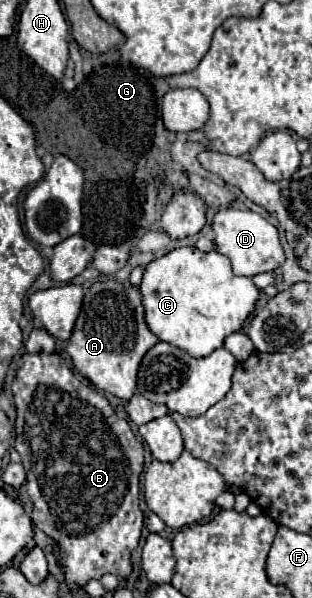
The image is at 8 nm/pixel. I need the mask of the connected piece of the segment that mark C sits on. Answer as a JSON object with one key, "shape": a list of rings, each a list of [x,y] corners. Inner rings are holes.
{"shape":[[[180,247],[154,259],[144,271],[140,291],[150,331],[160,341],[176,345],[192,357],[206,357],[220,349],[228,335],[240,331],[260,299],[254,281],[234,275],[230,261],[222,253],[202,253],[196,247]]]}

